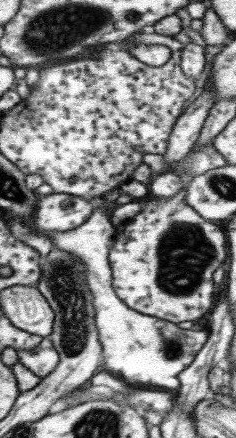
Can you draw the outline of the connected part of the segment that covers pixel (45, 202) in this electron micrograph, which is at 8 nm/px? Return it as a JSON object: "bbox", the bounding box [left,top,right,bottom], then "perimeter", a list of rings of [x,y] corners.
{"bbox":[28,192,93,231],"perimeter":[[[53,192],[39,198],[36,206],[28,225],[30,231],[69,231],[83,224],[93,211],[85,199]]]}

